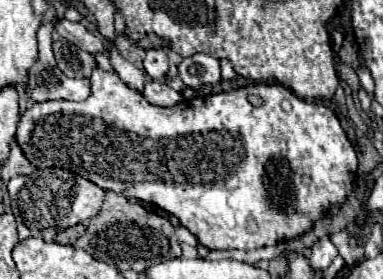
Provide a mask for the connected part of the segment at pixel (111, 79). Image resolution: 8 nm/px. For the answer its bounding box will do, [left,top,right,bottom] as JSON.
[16,65,358,251]

